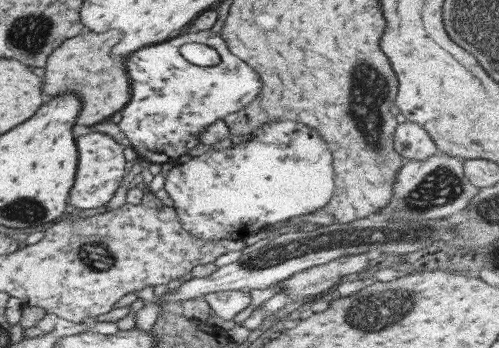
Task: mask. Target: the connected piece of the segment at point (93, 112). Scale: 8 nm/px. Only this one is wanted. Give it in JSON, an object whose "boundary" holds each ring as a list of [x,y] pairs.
{"boundary":[[[84,29],[73,37],[63,40],[47,56],[43,73],[43,93],[59,95],[63,91],[75,91],[81,100],[81,108],[77,114],[75,125],[89,127],[104,122],[114,113],[119,112],[128,102],[129,83],[126,69],[117,63],[117,57],[110,56],[113,45],[122,36],[118,29],[101,33]]]}

